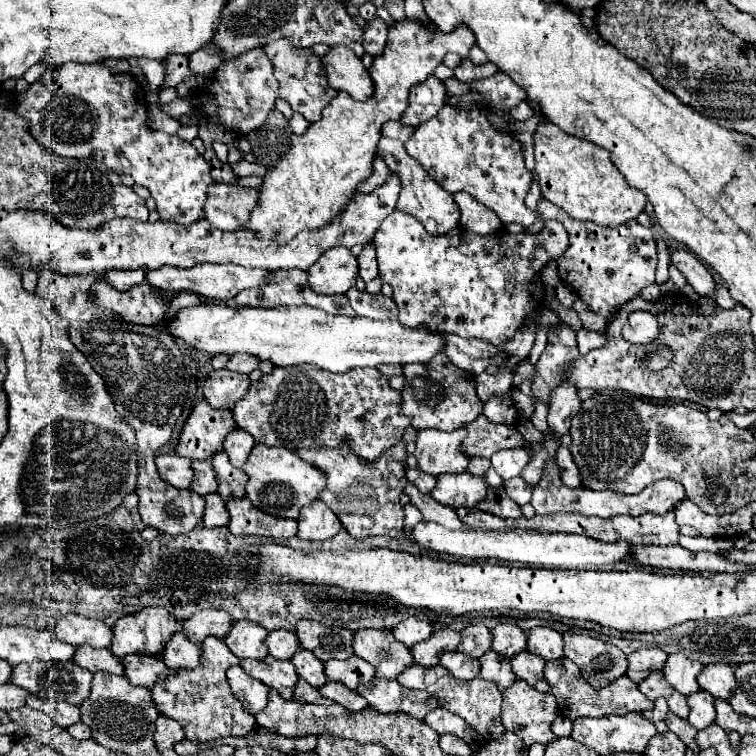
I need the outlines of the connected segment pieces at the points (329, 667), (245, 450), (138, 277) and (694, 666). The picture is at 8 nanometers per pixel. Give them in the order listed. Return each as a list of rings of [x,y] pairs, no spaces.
[[[353,655],[345,661],[325,663],[325,675],[333,681],[341,681],[349,689],[355,689],[359,683],[371,683],[375,677],[375,671],[371,663]]]
[[[241,429],[231,431],[227,435],[227,439],[225,439],[225,453],[231,459],[231,465],[241,469],[245,459],[249,457],[249,451],[253,449],[253,445],[255,445],[255,439],[249,433],[245,433]]]
[[[133,269],[133,271],[109,271],[105,279],[117,289],[117,291],[127,291],[133,285],[139,285],[145,281],[145,269]]]
[[[673,653],[669,655],[663,667],[663,675],[669,681],[669,685],[673,685],[673,689],[677,689],[683,695],[691,695],[699,689],[697,675],[701,669],[703,665],[699,661],[691,661],[681,653]]]

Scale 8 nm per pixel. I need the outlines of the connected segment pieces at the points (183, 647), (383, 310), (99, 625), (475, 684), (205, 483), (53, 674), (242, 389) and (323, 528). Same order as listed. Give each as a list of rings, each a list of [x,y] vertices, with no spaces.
[[[175,633],[165,645],[163,661],[169,669],[193,669],[201,661],[201,645],[191,643],[183,633]]]
[[[351,287],[347,291],[347,297],[351,301],[351,307],[355,309],[355,313],[359,317],[369,317],[369,319],[385,319],[385,317],[393,317],[397,313],[395,303],[391,301],[391,297],[385,297],[383,293],[371,295],[367,291],[359,291],[355,287]]]
[[[65,615],[53,625],[55,635],[71,643],[75,647],[79,645],[91,645],[91,647],[111,647],[113,631],[109,625],[97,619],[87,619],[79,615]]]
[[[413,665],[409,669],[405,669],[397,681],[407,687],[407,689],[421,689],[421,691],[429,691],[429,695],[433,695],[439,703],[439,707],[463,717],[485,741],[493,741],[499,739],[505,733],[505,727],[501,723],[501,701],[503,695],[497,689],[495,683],[489,683],[481,677],[475,677],[473,681],[463,681],[453,677],[445,667],[435,665],[435,667],[421,667],[421,665]]]
[[[193,461],[193,471],[195,471],[195,481],[191,485],[191,491],[199,495],[217,491],[217,473],[213,471],[211,461]]]
[[[41,661],[21,663],[13,669],[13,675],[11,675],[11,683],[31,691],[37,697],[65,701],[71,705],[81,705],[81,703],[85,703],[85,699],[89,699],[91,681],[93,681],[93,673],[85,671],[83,667],[77,667],[77,663],[73,663],[73,661],[65,661],[65,663],[41,663]]]
[[[219,369],[209,373],[209,379],[203,383],[203,395],[213,409],[227,409],[247,395],[249,385],[249,375]]]
[[[319,499],[313,505],[301,509],[297,523],[299,523],[299,533],[297,533],[299,539],[309,539],[309,541],[331,539],[343,529],[337,515],[333,515],[333,511]]]

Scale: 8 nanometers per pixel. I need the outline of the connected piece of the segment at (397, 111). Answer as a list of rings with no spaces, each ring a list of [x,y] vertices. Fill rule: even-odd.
[[[413,19],[399,21],[391,27],[385,51],[373,59],[369,69],[375,81],[373,99],[355,101],[347,93],[339,93],[337,99],[325,107],[319,121],[311,123],[303,135],[293,135],[287,155],[265,173],[257,189],[257,205],[243,229],[251,229],[257,237],[267,239],[277,235],[281,243],[289,243],[289,239],[303,229],[327,225],[355,195],[357,185],[371,175],[381,125],[391,119],[401,119],[407,109],[409,87],[425,81],[443,61],[445,53],[453,51],[459,57],[467,57],[473,45],[473,33],[465,25],[457,27],[453,33],[441,33],[433,27],[425,29]]]

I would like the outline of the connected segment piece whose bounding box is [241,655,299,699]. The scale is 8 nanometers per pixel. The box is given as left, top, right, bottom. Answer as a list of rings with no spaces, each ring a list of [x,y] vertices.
[[[271,655],[265,659],[245,659],[241,661],[241,667],[267,687],[279,691],[283,699],[293,699],[293,689],[297,683],[297,673],[291,661],[281,661]]]

